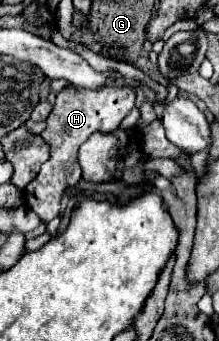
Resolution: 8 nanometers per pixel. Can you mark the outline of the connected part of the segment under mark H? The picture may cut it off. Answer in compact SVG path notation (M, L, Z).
M111 79L99 89L85 89L77 85L63 87L57 97L51 115L47 117L47 127L41 137L51 147L51 157L41 165L39 175L25 187L25 203L41 217L41 221L49 223L59 215L63 195L81 181L81 167L77 163L77 149L85 143L95 131L111 133L119 127L119 123L129 115L135 107L135 89L131 85L117 85Z

